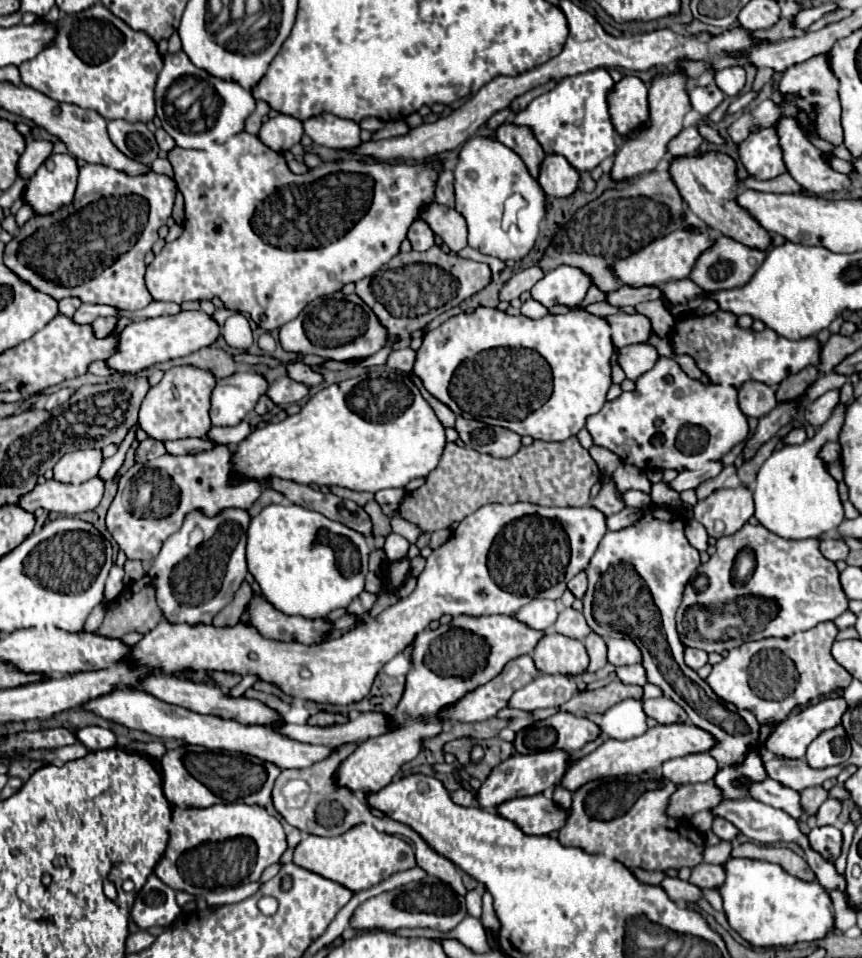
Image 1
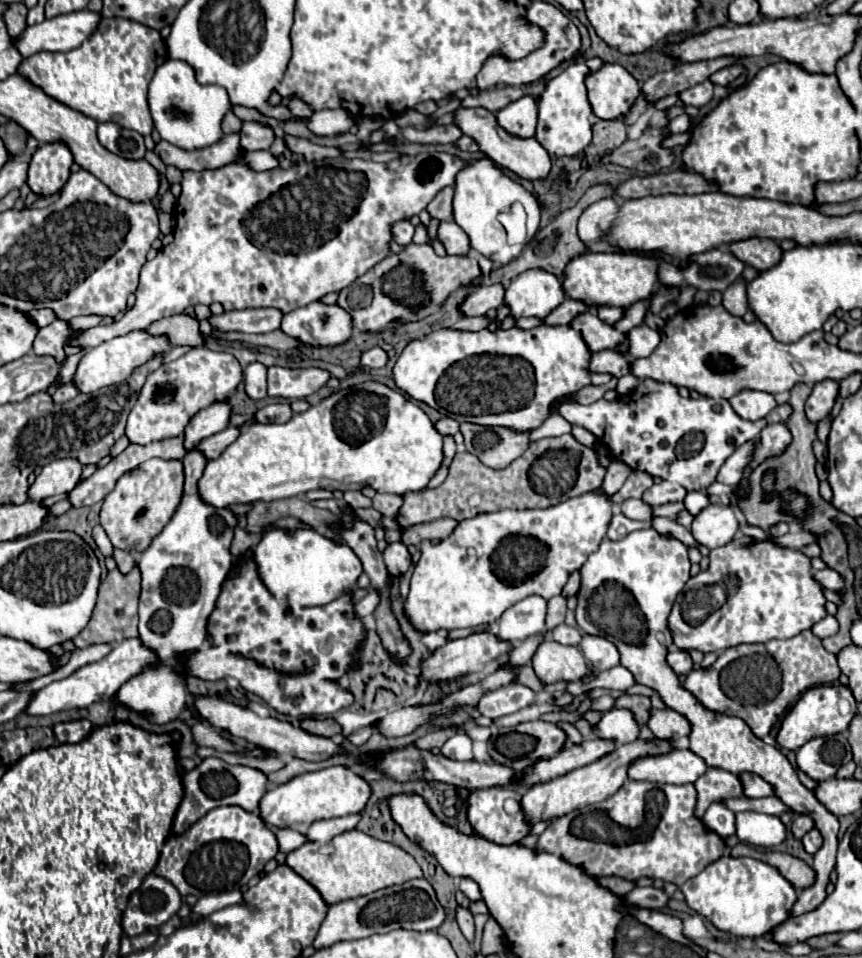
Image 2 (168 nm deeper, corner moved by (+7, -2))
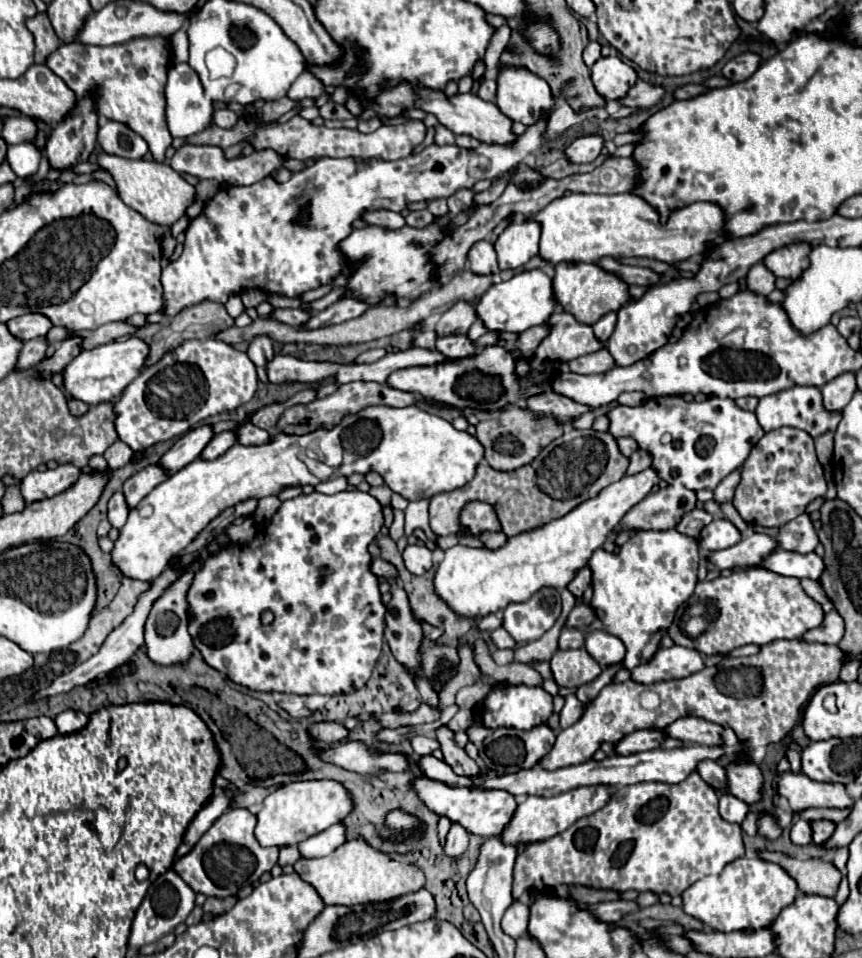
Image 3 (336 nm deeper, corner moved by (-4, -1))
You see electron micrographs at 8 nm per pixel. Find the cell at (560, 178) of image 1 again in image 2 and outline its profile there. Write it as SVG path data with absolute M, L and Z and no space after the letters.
M460 108L460 110L456 110L454 124L460 126L460 130L466 136L472 136L480 144L480 150L486 156L490 156L496 164L512 170L520 178L530 180L530 182L550 178L552 160L550 160L548 152L536 142L536 138L532 138L532 140L516 140L516 136L508 136L508 132L504 132L504 128L500 128L496 124L496 116L492 112L488 112L486 108Z

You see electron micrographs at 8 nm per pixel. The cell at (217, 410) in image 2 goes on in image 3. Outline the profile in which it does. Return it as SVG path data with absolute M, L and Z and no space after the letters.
M197 427L197 429L191 429L189 433L185 433L183 437L179 437L175 441L175 445L165 453L161 455L161 459L157 461L157 465L167 473L167 475L173 475L177 473L179 469L183 469L185 465L189 465L191 461L195 461L203 447L209 443L209 439L213 437L213 431L211 427Z

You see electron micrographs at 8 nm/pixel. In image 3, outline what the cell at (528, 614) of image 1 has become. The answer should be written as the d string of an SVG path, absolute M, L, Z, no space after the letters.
M541 587L523 603L505 607L505 631L517 643L537 641L547 633L561 615L561 597L553 587Z

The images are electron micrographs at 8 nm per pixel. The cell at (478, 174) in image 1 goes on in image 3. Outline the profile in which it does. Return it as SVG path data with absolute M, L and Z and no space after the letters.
M511 219L509 227L495 243L499 269L519 269L539 251L539 227L535 223L517 223Z

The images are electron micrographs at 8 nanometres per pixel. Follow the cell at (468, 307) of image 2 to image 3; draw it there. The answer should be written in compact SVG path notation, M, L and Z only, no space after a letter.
M459 301L441 315L441 319L435 323L433 331L437 333L437 337L465 335L469 331L469 327L473 325L473 321L475 321L475 305Z

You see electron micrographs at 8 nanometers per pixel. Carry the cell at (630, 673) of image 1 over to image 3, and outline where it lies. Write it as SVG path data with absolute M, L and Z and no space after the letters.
M669 647L669 649L659 649L655 655L637 665L631 673L631 679L643 685L667 681L667 679L679 679L683 675L691 675L695 671L701 671L705 667L703 657L695 649L687 647Z

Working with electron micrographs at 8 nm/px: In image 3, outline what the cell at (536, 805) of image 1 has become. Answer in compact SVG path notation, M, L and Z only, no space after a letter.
M411 775L409 785L413 787L417 799L437 817L447 817L451 823L459 823L467 833L475 833L481 837L501 835L503 827L509 823L511 815L515 813L517 801L513 795L507 795L507 791L499 789L477 789L477 787L451 787L441 781L429 779L425 775Z

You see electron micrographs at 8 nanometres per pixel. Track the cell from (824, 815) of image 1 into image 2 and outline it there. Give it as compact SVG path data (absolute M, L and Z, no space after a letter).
M800 814L800 816L796 816L794 822L792 822L792 834L794 834L796 838L802 838L802 836L804 836L806 832L810 832L814 826L816 826L816 824L814 824L814 820L812 820L808 814Z

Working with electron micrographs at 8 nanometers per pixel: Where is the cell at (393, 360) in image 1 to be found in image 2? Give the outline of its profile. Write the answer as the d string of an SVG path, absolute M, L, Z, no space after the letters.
M374 346L362 354L362 366L366 368L384 368L386 364L388 364L388 354L380 346Z

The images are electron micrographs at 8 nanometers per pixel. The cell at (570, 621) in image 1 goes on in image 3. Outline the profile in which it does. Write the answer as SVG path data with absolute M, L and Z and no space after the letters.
M563 627L561 635L559 635L559 649L581 649L583 647L583 633L579 629L571 629L571 627Z

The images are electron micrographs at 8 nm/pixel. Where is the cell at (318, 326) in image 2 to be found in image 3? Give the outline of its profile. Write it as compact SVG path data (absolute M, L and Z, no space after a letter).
M273 309L273 313L269 315L269 319L285 323L285 325L291 325L291 327L303 325L309 317L311 317L311 313L301 311L301 309Z

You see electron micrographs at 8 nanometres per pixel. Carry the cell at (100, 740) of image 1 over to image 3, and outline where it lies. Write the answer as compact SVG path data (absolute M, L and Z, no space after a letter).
M67 709L67 711L63 711L63 713L59 713L55 717L55 725L57 725L61 735L75 733L75 731L79 731L79 729L83 729L87 725L87 715L83 715L81 711Z

